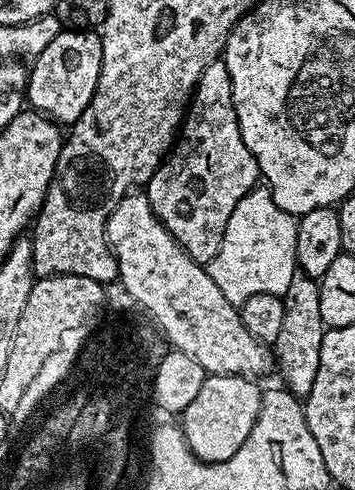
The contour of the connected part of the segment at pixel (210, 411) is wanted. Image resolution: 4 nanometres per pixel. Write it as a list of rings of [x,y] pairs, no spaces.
[[[216,373],[207,376],[200,387],[200,395],[188,403],[188,407],[180,414],[180,428],[186,437],[187,447],[202,461],[226,461],[240,451],[244,439],[248,439],[248,431],[258,418],[262,406],[263,390],[253,385],[246,375],[232,373]]]

